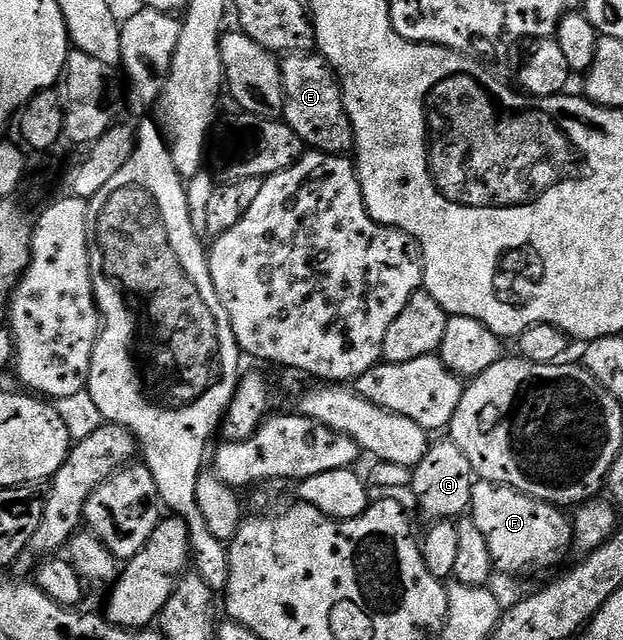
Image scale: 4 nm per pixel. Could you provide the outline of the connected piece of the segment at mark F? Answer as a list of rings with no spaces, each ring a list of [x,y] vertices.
[[[479,481],[472,488],[469,513],[476,528],[484,532],[492,551],[494,569],[501,574],[522,574],[526,569],[546,570],[554,566],[575,545],[574,522],[565,509],[538,498],[530,498],[510,486]]]

